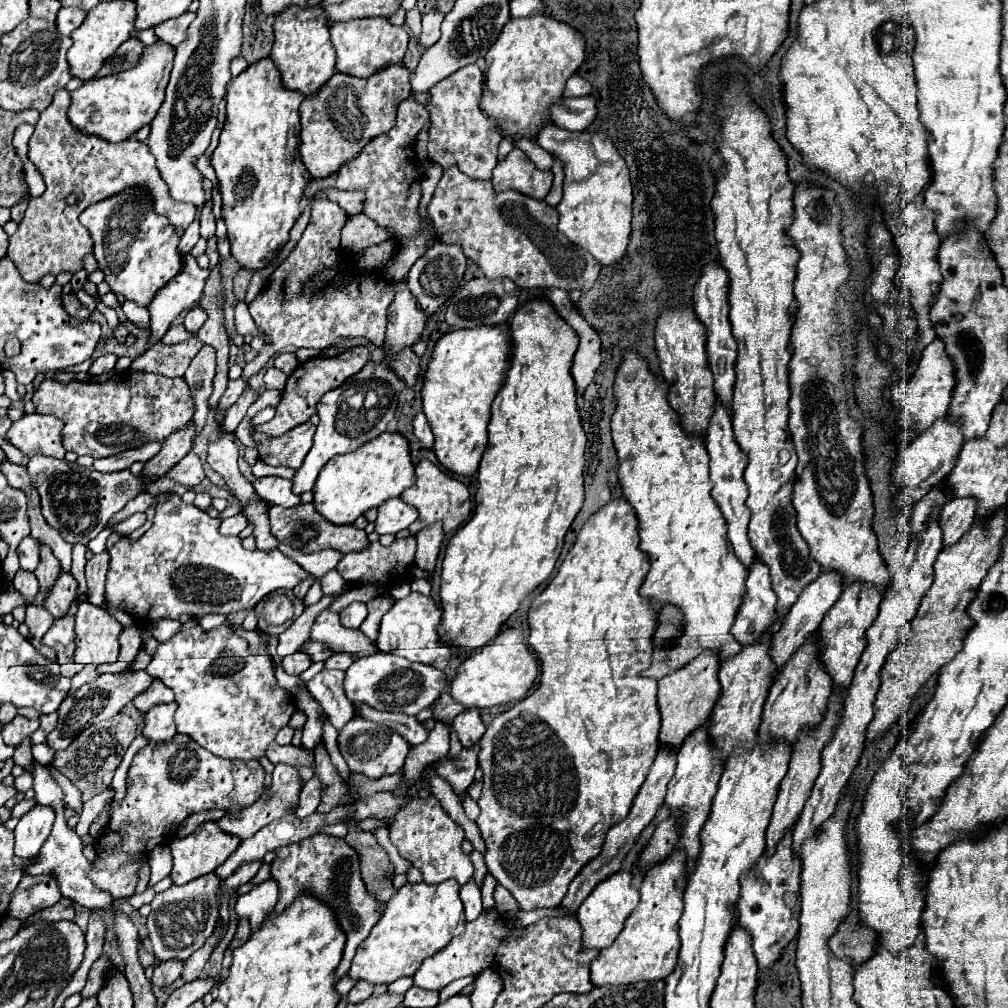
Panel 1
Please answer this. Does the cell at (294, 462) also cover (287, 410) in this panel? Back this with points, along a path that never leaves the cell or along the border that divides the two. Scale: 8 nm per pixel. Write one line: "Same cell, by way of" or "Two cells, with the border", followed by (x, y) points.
Two cells, with the border (254, 433), (277, 438), (287, 434), (292, 428), (310, 421)

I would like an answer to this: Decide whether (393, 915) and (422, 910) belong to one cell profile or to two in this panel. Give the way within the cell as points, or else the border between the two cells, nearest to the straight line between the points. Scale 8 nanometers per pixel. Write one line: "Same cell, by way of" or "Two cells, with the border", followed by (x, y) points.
Same cell, by way of (406, 912)

